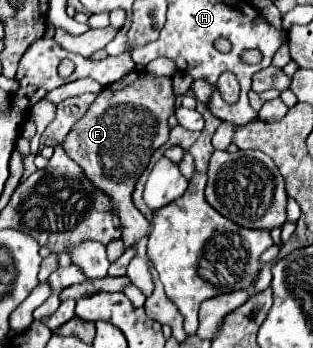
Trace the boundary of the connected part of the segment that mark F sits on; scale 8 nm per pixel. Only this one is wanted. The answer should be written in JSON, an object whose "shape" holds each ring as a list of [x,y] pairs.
{"shape":[[[144,70],[130,72],[124,80],[106,86],[98,94],[84,118],[76,122],[62,144],[66,154],[84,170],[90,182],[110,198],[110,204],[114,206],[112,212],[122,224],[126,248],[138,244],[150,228],[150,222],[132,204],[132,190],[150,162],[152,152],[168,140],[168,116],[174,114],[174,100],[172,78],[158,78]]]}

